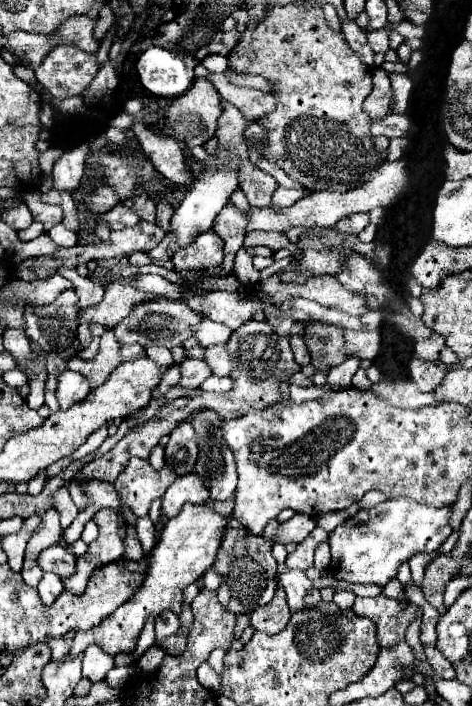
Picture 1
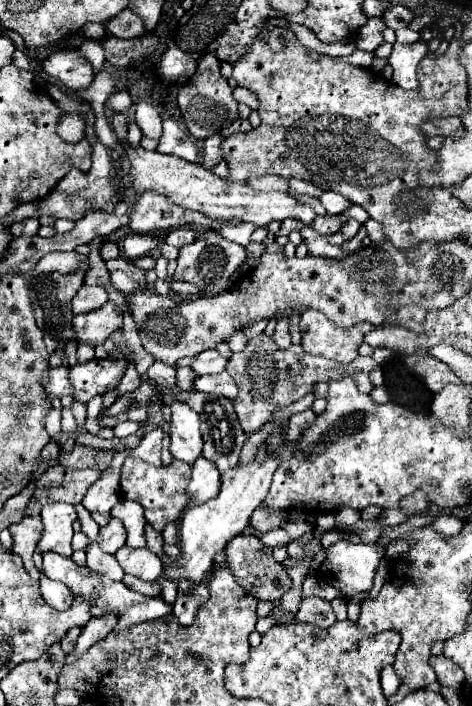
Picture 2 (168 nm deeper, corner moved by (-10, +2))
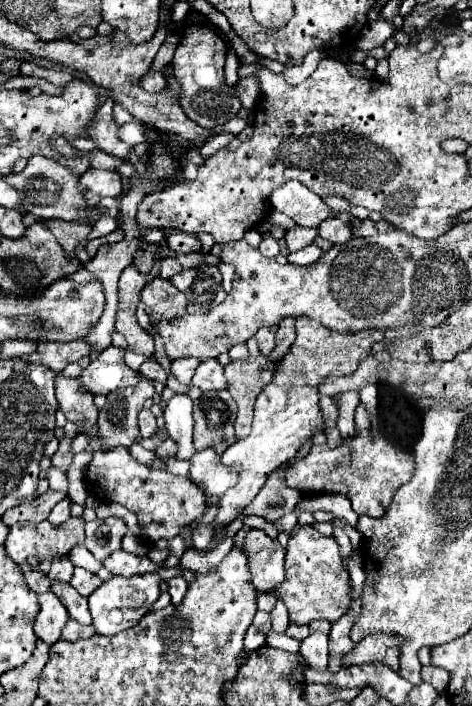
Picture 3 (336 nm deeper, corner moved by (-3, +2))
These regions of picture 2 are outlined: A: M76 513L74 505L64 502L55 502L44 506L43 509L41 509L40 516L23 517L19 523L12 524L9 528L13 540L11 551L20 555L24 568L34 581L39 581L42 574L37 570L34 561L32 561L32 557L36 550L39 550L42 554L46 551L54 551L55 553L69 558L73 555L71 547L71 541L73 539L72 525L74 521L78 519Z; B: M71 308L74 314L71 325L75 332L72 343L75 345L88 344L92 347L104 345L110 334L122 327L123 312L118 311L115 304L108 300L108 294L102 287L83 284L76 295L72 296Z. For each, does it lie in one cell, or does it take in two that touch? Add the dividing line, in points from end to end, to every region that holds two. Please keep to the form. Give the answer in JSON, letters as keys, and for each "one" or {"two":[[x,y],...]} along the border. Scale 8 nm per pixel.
{"A":{"two":[[40,515],[43,531],[37,542],[37,549]]},"B":{"two":[[108,301],[93,311],[74,314]]}}

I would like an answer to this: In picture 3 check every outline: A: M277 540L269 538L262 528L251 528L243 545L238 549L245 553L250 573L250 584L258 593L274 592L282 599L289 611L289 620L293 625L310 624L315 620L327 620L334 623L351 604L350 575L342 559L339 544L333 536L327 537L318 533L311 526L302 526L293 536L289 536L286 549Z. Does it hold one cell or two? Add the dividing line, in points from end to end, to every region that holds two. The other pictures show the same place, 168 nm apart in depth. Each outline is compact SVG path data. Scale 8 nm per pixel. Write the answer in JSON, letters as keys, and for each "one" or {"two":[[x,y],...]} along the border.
{"A":{"two":[[286,549],[283,557],[284,578],[274,592]]}}

